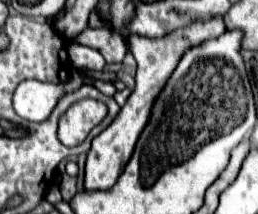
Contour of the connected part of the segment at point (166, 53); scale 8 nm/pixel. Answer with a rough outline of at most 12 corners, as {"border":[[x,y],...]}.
{"border":[[222,16],[162,38],[132,34],[136,88],[92,140],[86,190],[114,186],[182,52],[226,32]]}

